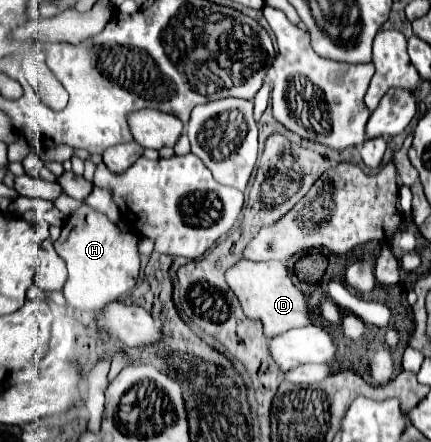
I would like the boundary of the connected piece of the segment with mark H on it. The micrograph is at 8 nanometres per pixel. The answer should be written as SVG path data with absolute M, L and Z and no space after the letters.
M85 203L65 221L61 237L55 241L55 251L69 269L63 295L71 307L81 311L103 311L105 305L129 291L139 275L137 237L133 233L121 233L115 223Z

